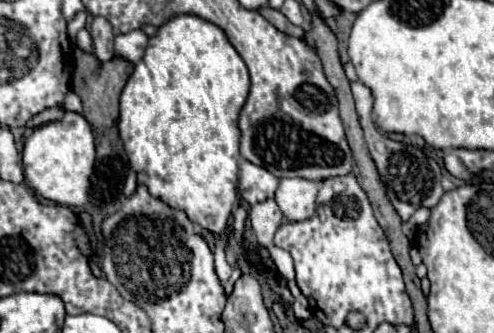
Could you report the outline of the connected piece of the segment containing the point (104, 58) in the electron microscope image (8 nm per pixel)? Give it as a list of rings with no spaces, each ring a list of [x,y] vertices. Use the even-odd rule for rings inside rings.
[[[95,17],[93,25],[91,25],[91,37],[93,37],[93,45],[95,45],[95,57],[101,63],[107,63],[113,59],[113,27],[105,17]]]

